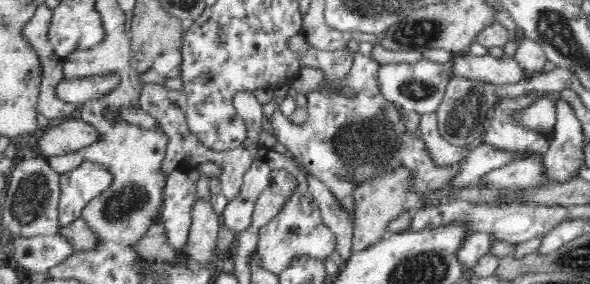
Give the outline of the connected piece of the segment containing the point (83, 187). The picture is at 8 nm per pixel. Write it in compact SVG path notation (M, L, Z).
M85 160L76 168L64 171L59 182L60 224L63 228L81 218L82 208L110 186L112 175L103 164Z

